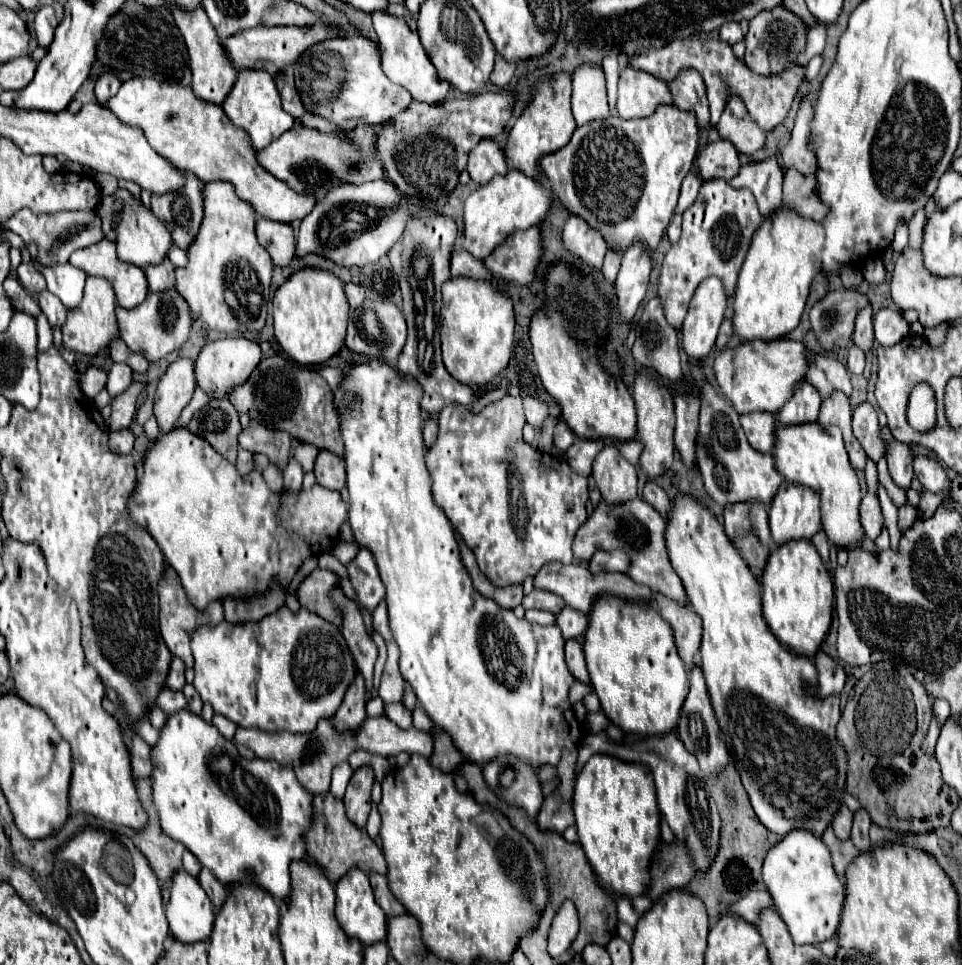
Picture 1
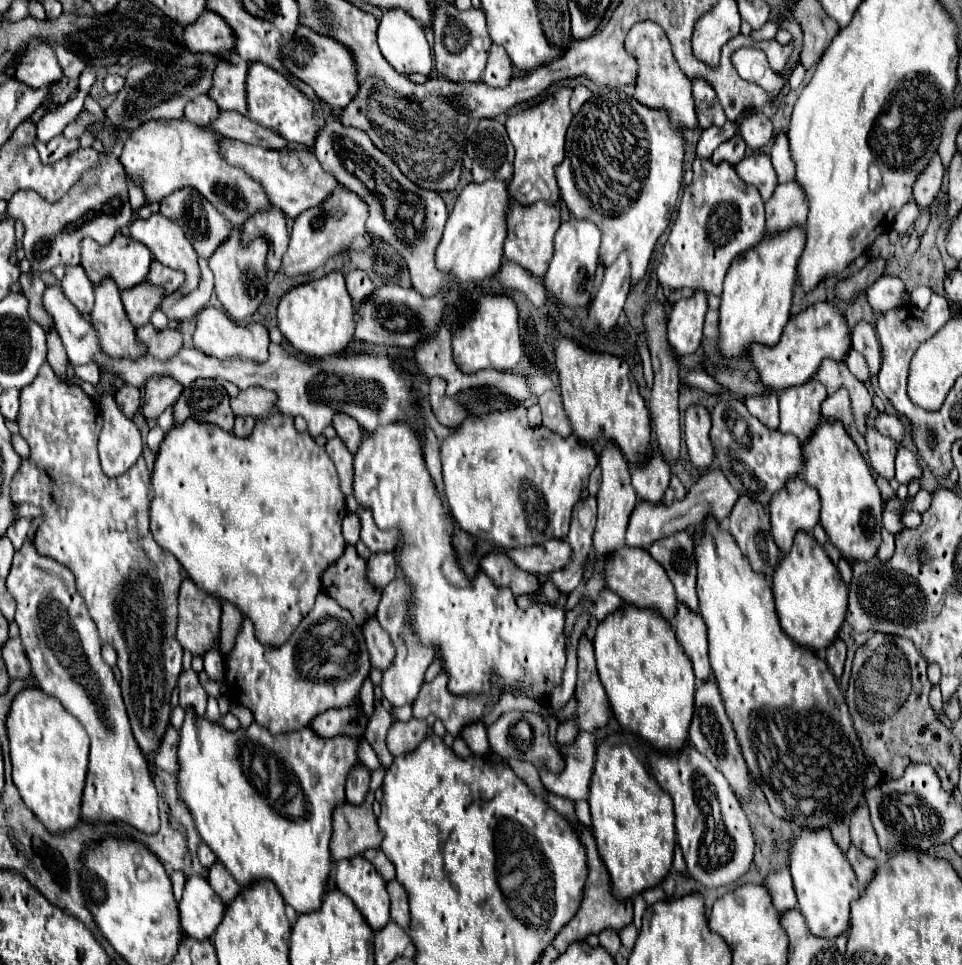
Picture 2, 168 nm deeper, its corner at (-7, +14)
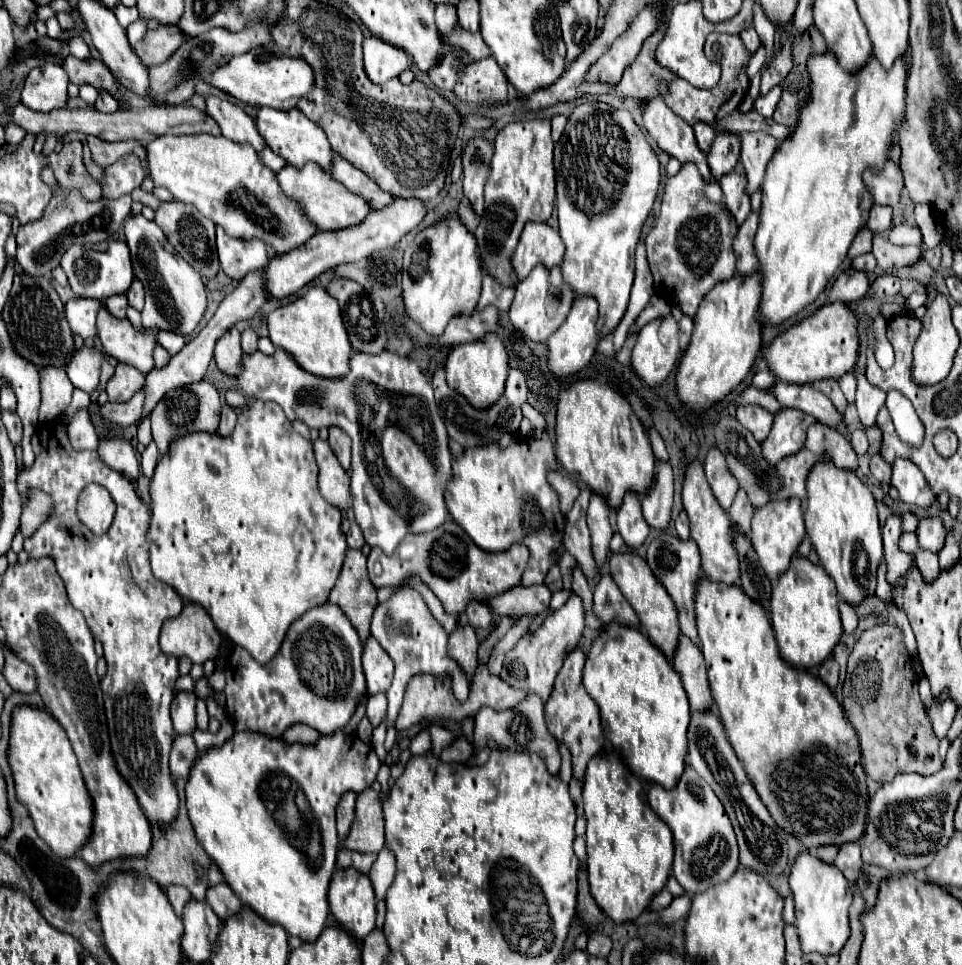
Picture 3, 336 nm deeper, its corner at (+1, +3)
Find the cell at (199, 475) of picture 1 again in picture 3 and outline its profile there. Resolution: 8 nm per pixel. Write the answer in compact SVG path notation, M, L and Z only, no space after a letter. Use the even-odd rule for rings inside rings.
M253 403L251 407L245 407L239 413L237 431L229 437L219 437L215 433L191 433L173 439L169 451L161 455L155 467L155 475L151 479L151 525L147 531L147 543L149 543L149 559L151 559L153 575L159 581L165 581L171 587L175 587L181 597L201 605L213 619L215 627L221 633L225 633L235 645L247 649L253 655L253 659L261 665L273 659L273 655L279 651L285 631L291 627L295 619L299 619L305 611L319 607L327 601L329 591L333 589L343 565L347 543L341 531L341 511L331 503L325 503L325 499L321 499L317 477L319 477L319 467L313 455L311 441L303 439L299 433L293 431L291 421L285 419L285 413L281 411L281 407L277 407L277 403Z

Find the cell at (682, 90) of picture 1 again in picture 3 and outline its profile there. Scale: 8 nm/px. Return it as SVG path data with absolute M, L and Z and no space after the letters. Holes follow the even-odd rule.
M697 121L697 125L693 125L695 129L695 137L697 137L697 143L699 143L699 149L703 153L709 151L713 139L715 139L715 129L711 125L707 125L705 121Z

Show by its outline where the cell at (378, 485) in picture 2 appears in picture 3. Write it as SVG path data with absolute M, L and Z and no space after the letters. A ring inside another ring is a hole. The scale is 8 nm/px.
M473 599L467 605L467 609L463 613L459 613L459 617L457 617L457 627L465 627L465 625L471 625L473 629L487 631L487 629L493 629L497 625L497 621L495 621L495 615L487 603Z

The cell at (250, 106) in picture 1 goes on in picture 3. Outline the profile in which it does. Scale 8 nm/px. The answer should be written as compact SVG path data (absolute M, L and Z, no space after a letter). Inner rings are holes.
M259 107L255 125L257 125L261 137L265 139L265 145L271 151L279 153L283 159L287 159L287 163L291 163L293 167L303 167L305 163L315 161L319 167L329 171L333 149L327 141L327 135L325 135L325 131L321 131L321 127L317 123L309 121L299 109L292 109L289 113L285 113L285 111L273 111L269 107Z

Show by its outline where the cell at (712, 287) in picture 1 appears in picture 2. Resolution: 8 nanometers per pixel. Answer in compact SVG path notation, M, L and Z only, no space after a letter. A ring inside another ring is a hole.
M697 290L691 298L681 298L673 304L667 316L667 342L675 356L689 356L699 348L705 312L707 300L703 290Z

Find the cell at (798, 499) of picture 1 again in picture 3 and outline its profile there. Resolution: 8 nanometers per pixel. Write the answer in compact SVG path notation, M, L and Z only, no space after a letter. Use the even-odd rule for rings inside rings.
M789 497L785 501L769 501L765 507L755 511L751 523L751 541L765 573L773 583L789 567L789 561L795 555L803 537L805 537L805 523L803 523L801 501L797 497Z

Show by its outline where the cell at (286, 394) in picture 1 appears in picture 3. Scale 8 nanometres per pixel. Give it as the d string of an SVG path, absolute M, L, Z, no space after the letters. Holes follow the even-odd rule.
M331 427L329 429L329 445L331 445L333 453L337 455L341 467L349 471L349 467L351 467L351 439L349 439L349 435L345 435L345 431L341 431L339 427Z

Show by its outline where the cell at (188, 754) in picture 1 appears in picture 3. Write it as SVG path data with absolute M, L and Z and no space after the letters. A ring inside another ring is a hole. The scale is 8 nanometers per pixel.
M241 731L241 733L235 733L221 747L211 747L211 749L207 749L205 753L201 753L195 759L195 763L191 767L191 773L189 773L189 779L187 779L187 787L185 787L187 815L189 815L189 821L193 825L197 841L201 843L205 853L213 859L213 863L219 867L219 871L225 877L225 883L235 891L235 895L241 899L243 905L249 905L263 919L283 925L289 935L295 935L295 937L299 937L303 941L315 941L315 939L319 939L321 931L327 925L327 915L329 915L327 889L329 889L331 875L335 871L335 857L337 857L337 851L339 851L339 835L337 835L337 827L335 827L335 807L337 807L343 793L347 793L347 791L361 793L365 789L369 789L371 783L377 777L379 765L381 765L379 759L377 759L377 767L369 765L367 755L363 755L361 751L355 751L353 737L349 741L349 737L343 731L335 731L331 735L321 735L315 745L297 745L297 743L291 745L291 743L285 743L283 739L261 735L257 731Z

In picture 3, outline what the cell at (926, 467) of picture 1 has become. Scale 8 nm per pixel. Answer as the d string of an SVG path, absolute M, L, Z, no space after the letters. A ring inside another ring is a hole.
M775 383L773 387L769 387L769 393L779 401L781 407L801 409L829 427L845 425L845 415L837 413L829 399L825 395L819 395L819 391L815 391L811 385Z

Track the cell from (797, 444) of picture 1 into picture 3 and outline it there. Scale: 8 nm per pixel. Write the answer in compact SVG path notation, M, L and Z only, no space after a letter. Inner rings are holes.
M825 457L813 465L807 475L805 527L807 537L811 539L823 569L835 581L841 599L857 605L875 593L877 565L883 559L881 527L877 521L875 497L853 471L837 469Z

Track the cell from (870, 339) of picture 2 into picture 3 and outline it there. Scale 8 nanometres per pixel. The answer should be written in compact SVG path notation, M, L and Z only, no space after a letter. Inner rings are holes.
M855 369L855 377L857 377L857 397L855 397L855 405L861 417L861 423L865 427L871 427L877 419L879 409L885 405L885 393L881 393L877 387L867 383L867 377Z

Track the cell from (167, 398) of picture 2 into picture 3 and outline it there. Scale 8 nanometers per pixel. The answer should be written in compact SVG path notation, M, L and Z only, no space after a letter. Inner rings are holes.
M139 391L127 403L105 403L101 407L101 417L121 427L137 425L143 417L143 405L145 405L145 391Z

